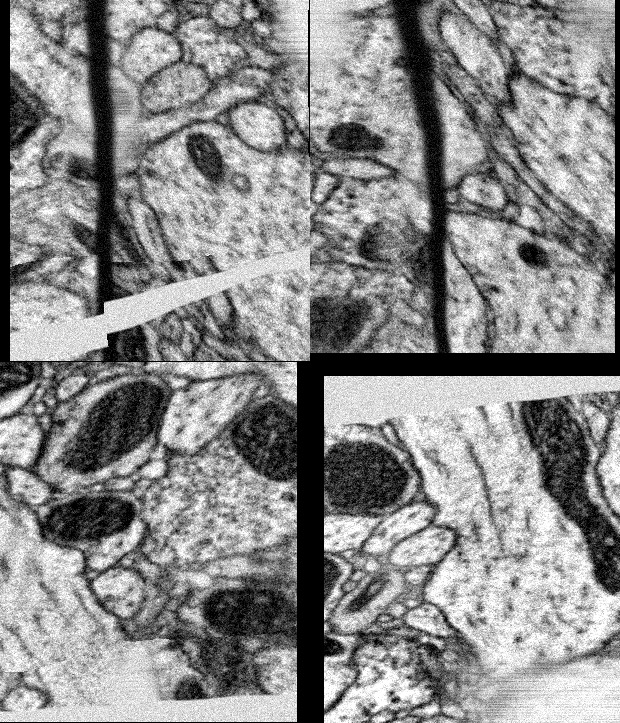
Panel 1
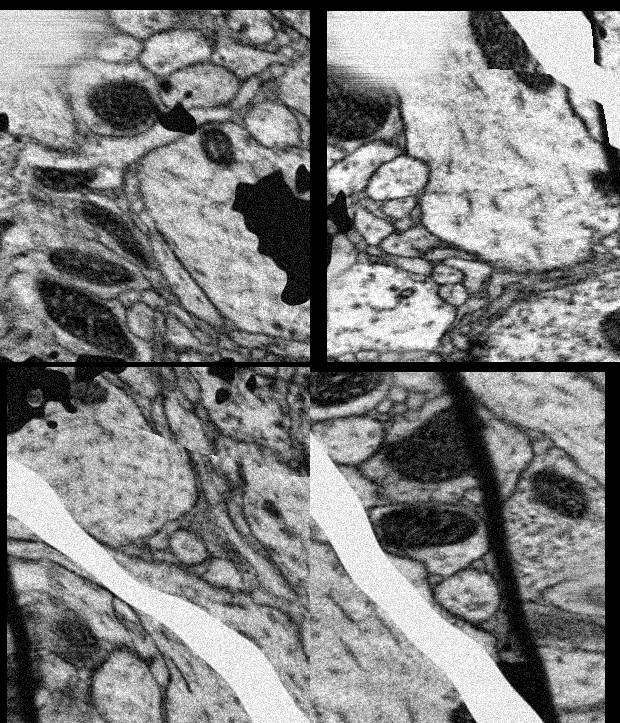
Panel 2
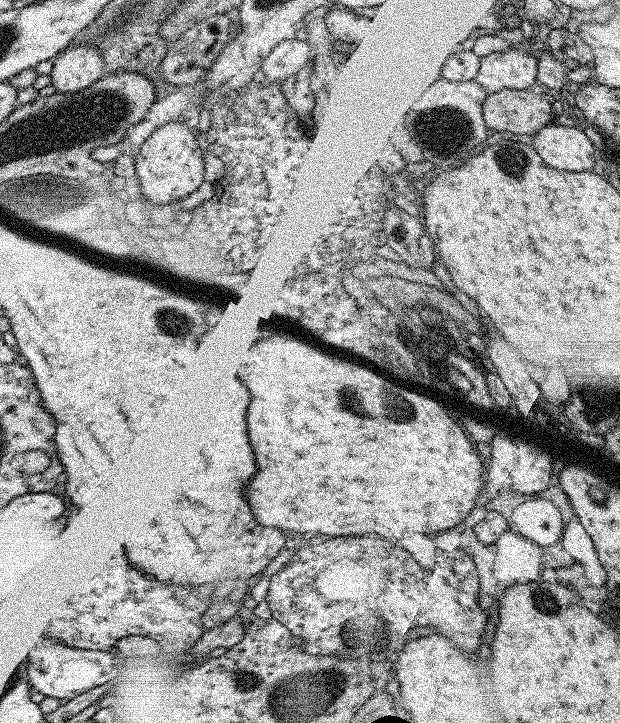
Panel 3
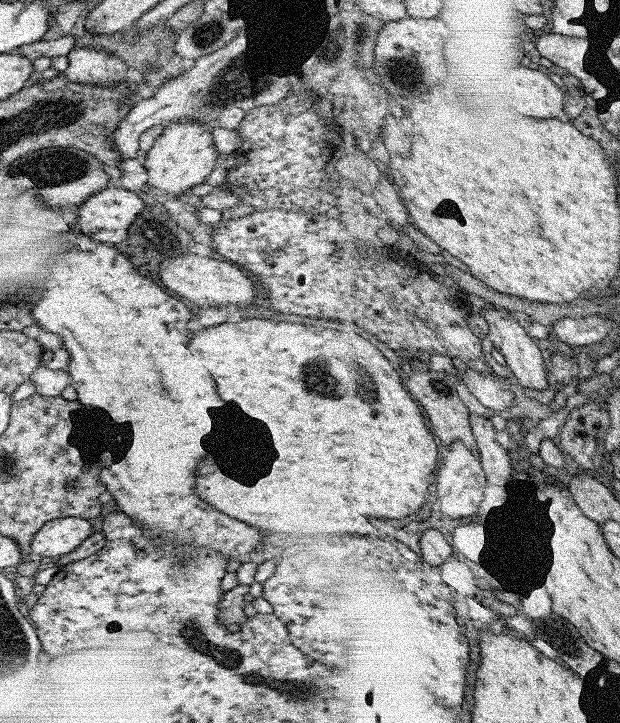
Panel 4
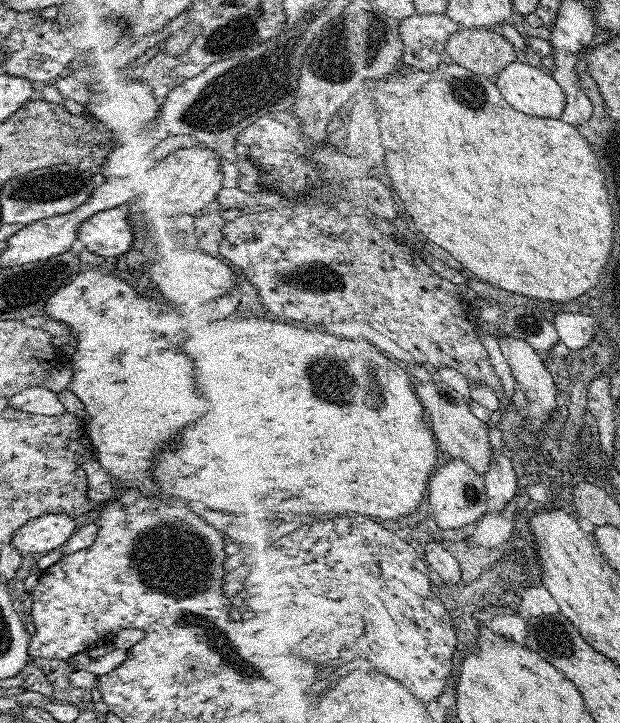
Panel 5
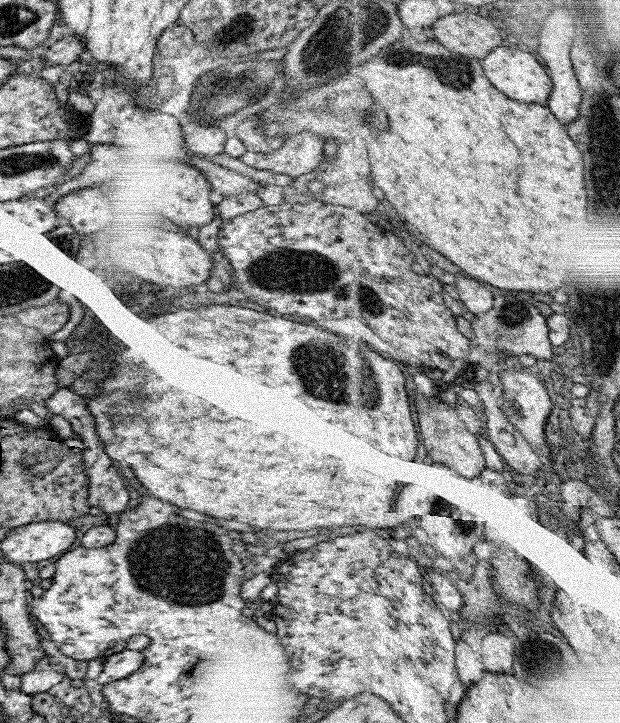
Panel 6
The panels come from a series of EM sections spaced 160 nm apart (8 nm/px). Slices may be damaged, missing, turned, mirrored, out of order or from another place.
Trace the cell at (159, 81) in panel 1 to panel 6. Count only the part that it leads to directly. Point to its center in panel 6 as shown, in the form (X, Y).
(470, 35)

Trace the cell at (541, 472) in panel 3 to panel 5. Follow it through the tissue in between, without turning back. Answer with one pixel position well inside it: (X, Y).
(458, 496)

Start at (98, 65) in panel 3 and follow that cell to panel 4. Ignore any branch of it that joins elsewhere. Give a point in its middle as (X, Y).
(88, 66)

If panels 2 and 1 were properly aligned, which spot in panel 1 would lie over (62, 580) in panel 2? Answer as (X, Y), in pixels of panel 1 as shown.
(415, 207)

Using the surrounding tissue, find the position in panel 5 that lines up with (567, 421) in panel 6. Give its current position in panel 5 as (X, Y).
(572, 427)

